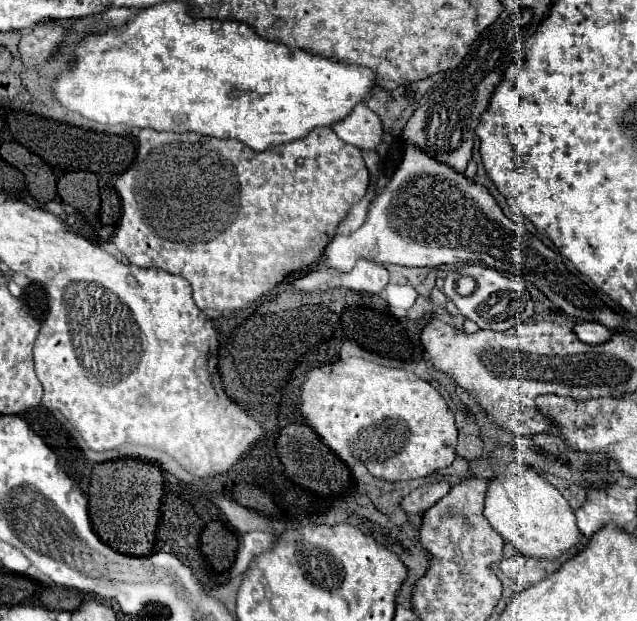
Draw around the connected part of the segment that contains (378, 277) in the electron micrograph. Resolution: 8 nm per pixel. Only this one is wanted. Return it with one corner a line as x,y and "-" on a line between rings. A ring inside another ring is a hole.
358,261
350,273
338,275
336,283
352,291
364,291
370,295
378,295
388,285
388,271
384,267
378,267
376,263

